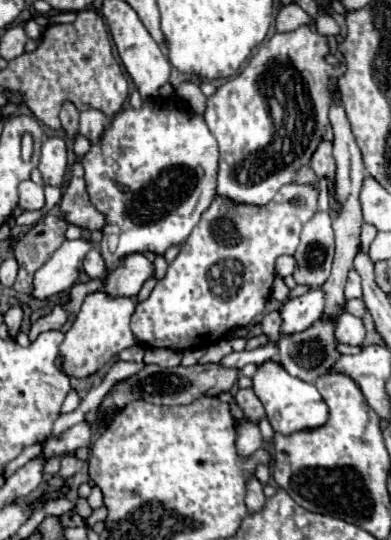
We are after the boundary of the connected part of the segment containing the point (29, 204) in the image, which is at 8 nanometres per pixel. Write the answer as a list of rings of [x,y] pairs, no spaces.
[[[34,181],[20,183],[20,209],[42,209],[44,207],[44,187],[36,185]]]

